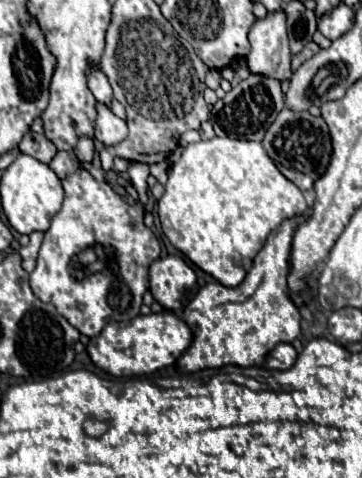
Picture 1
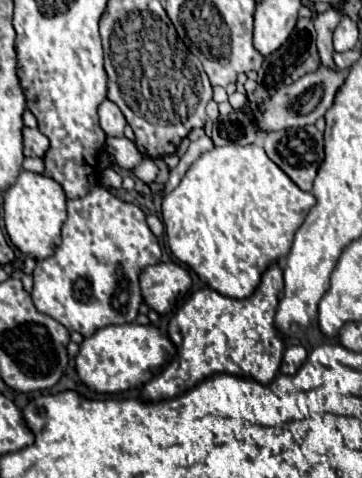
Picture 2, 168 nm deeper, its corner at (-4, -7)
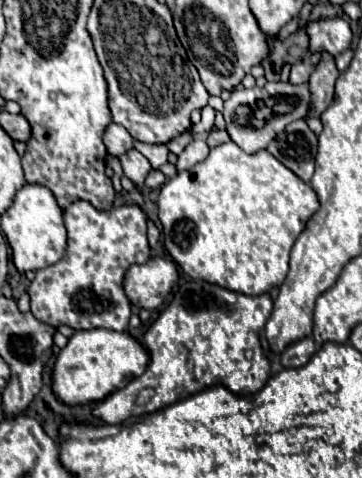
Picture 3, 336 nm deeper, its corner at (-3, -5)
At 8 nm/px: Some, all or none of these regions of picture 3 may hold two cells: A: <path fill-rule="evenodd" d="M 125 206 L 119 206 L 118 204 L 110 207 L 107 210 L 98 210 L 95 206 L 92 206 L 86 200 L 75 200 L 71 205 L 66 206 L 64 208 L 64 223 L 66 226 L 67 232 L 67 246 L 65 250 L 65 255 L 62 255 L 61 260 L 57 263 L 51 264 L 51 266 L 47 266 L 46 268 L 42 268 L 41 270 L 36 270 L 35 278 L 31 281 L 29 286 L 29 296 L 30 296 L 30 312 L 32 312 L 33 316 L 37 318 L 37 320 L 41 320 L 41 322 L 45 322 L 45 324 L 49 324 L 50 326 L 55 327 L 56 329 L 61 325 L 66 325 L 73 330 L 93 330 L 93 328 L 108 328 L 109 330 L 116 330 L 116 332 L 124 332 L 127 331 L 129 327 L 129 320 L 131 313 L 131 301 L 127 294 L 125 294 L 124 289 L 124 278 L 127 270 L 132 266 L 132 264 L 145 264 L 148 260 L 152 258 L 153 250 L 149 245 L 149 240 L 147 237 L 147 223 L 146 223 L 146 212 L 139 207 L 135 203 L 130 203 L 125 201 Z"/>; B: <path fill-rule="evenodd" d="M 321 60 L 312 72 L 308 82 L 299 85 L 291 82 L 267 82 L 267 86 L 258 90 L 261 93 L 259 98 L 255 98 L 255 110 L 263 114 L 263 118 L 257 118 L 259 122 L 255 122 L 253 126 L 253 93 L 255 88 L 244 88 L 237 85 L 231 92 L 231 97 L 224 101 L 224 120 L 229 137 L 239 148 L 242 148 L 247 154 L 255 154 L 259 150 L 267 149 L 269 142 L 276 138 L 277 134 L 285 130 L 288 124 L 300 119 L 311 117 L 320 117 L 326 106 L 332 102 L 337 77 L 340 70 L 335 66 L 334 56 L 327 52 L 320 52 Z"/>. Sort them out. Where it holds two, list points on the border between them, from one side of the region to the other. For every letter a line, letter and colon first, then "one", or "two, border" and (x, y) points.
A: one
B: two, border (308, 82), (311, 92), (310, 114)

